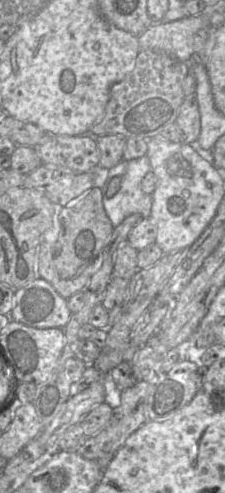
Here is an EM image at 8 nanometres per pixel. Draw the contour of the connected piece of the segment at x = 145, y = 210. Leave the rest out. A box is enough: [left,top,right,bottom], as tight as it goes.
[102,155,152,228]

